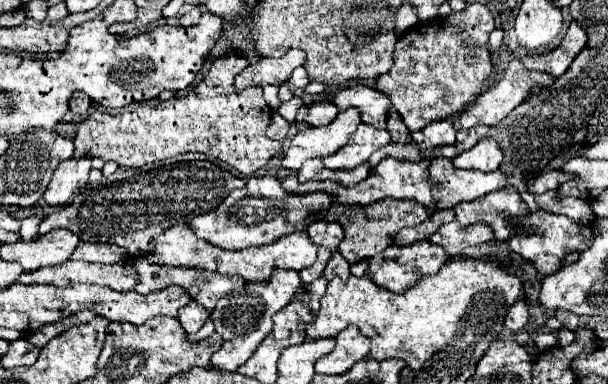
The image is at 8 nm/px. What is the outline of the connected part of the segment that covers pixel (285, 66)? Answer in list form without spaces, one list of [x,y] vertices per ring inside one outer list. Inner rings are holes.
[[[300,49],[286,51],[278,59],[258,59],[250,63],[244,71],[240,71],[240,75],[236,75],[234,87],[236,91],[242,91],[250,85],[268,85],[268,83],[280,85],[290,77],[292,69],[302,63],[304,63],[304,51]]]

